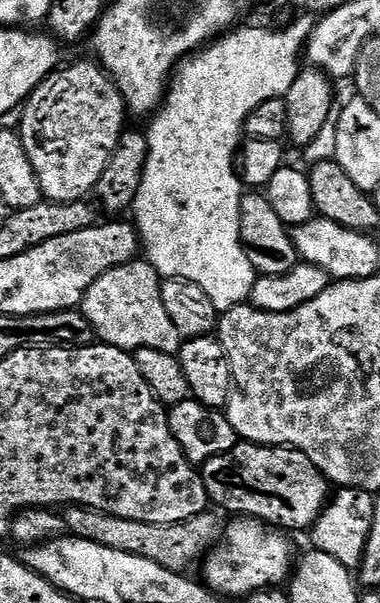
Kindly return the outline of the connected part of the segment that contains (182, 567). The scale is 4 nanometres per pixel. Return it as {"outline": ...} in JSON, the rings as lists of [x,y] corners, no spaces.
{"outline":[[[71,505],[62,512],[62,517],[66,530],[85,541],[95,541],[97,545],[105,545],[109,549],[121,549],[130,555],[157,561],[157,565],[170,571],[187,573],[195,562],[196,566],[206,556],[220,538],[221,522],[219,523],[217,516],[211,514],[198,515],[185,523],[153,525],[145,521],[129,521],[125,517],[113,517],[103,511],[92,511],[90,507]]]}

